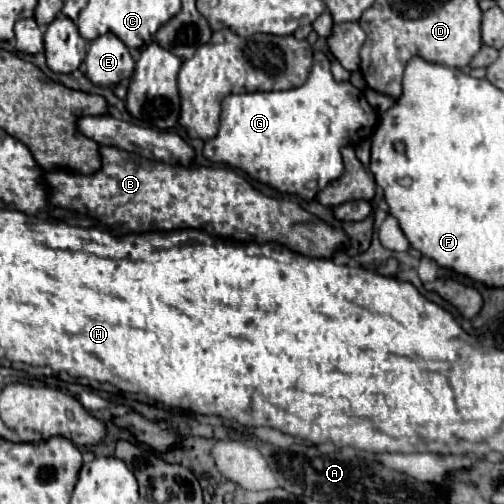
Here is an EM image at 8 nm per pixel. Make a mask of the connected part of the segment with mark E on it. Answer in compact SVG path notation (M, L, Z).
M113 34L91 42L85 58L85 76L99 86L115 86L133 74L135 62L127 46Z

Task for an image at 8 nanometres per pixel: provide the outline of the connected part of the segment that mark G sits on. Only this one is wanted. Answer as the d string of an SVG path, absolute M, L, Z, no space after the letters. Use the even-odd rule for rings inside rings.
M315 52L313 70L307 82L299 88L283 92L253 92L225 96L221 104L219 132L205 144L203 156L211 162L225 162L233 168L241 168L249 176L269 184L271 188L283 194L297 194L305 202L311 202L329 182L337 180L345 172L339 150L347 144L347 138L353 138L351 132L365 132L367 126L369 132L373 132L377 126L375 108L369 106L363 92L357 90L353 84L335 82L331 76L329 58L323 52Z

